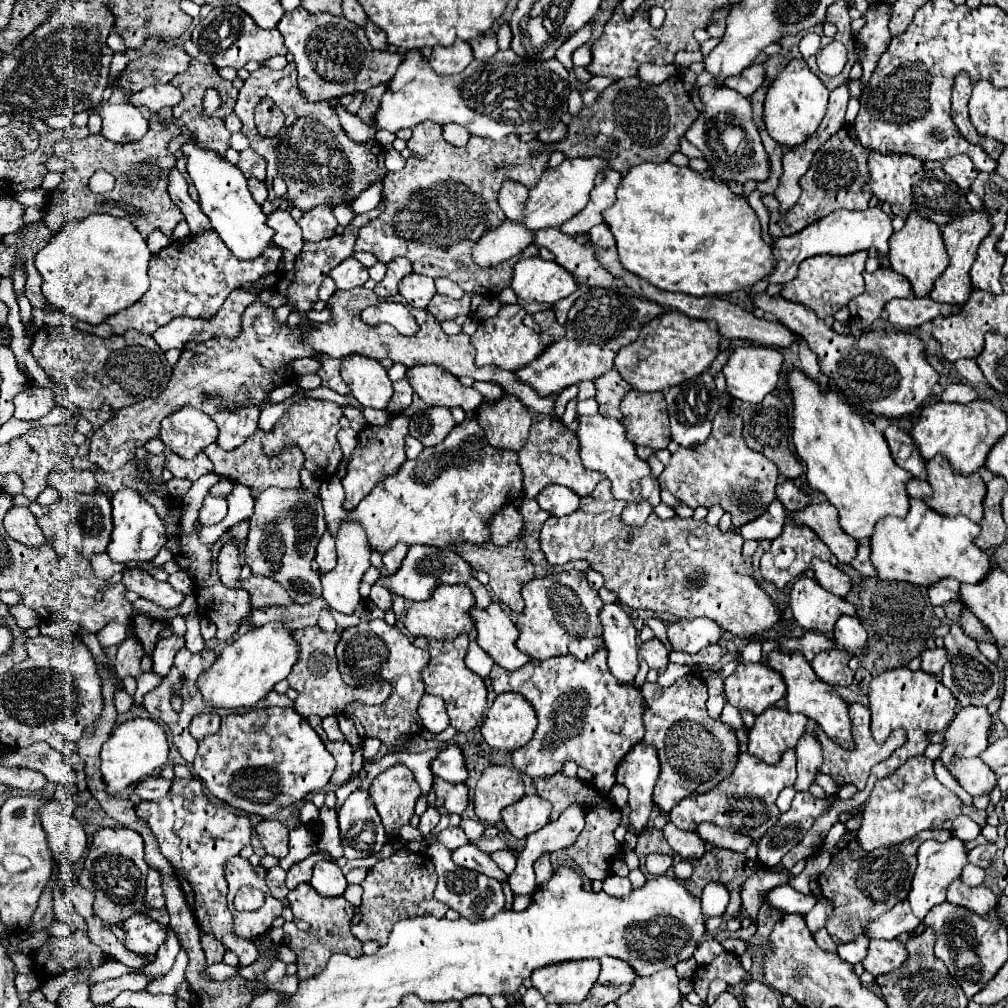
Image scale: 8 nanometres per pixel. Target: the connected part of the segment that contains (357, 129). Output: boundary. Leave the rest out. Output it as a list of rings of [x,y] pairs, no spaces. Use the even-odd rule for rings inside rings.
[[[332,101],[332,107],[334,107],[334,111],[338,113],[342,127],[348,129],[348,135],[350,135],[354,141],[368,141],[368,139],[374,139],[374,133],[376,133],[374,127],[362,123],[358,117],[352,117],[352,113],[348,113],[348,109],[344,109],[338,101]]]

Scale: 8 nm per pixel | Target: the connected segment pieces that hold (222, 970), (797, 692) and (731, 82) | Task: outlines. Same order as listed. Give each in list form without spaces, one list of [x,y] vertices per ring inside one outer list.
[[[218,963],[218,965],[208,965],[208,977],[214,977],[214,979],[230,979],[230,977],[236,977],[240,967],[230,967],[226,963]]]
[[[774,649],[768,653],[768,665],[778,671],[786,683],[786,705],[792,713],[804,713],[808,719],[814,719],[830,739],[834,739],[838,745],[852,749],[852,733],[850,733],[850,717],[848,717],[848,705],[846,701],[836,693],[836,689],[816,677],[812,673],[810,663],[800,657],[800,653],[784,653],[780,649]]]
[[[758,63],[758,65],[752,65],[752,69],[746,69],[740,77],[730,77],[726,81],[726,87],[736,89],[744,97],[750,97],[764,83],[764,79],[766,79],[764,63]]]

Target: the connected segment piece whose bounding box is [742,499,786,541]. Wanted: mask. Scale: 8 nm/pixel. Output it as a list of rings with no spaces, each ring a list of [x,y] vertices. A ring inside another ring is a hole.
[[[774,499],[772,505],[768,505],[766,513],[756,517],[756,521],[750,521],[748,525],[742,525],[742,537],[754,541],[762,539],[772,541],[782,533],[784,523],[786,523],[786,509],[778,499]]]

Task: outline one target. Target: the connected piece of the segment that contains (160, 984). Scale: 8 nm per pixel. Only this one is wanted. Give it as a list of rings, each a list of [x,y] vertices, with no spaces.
[[[180,951],[178,957],[176,957],[174,967],[170,969],[170,973],[166,973],[162,979],[156,979],[156,981],[148,983],[146,991],[152,993],[152,995],[158,995],[158,993],[174,993],[178,989],[178,985],[184,981],[186,965],[188,965],[188,955],[184,951]]]

